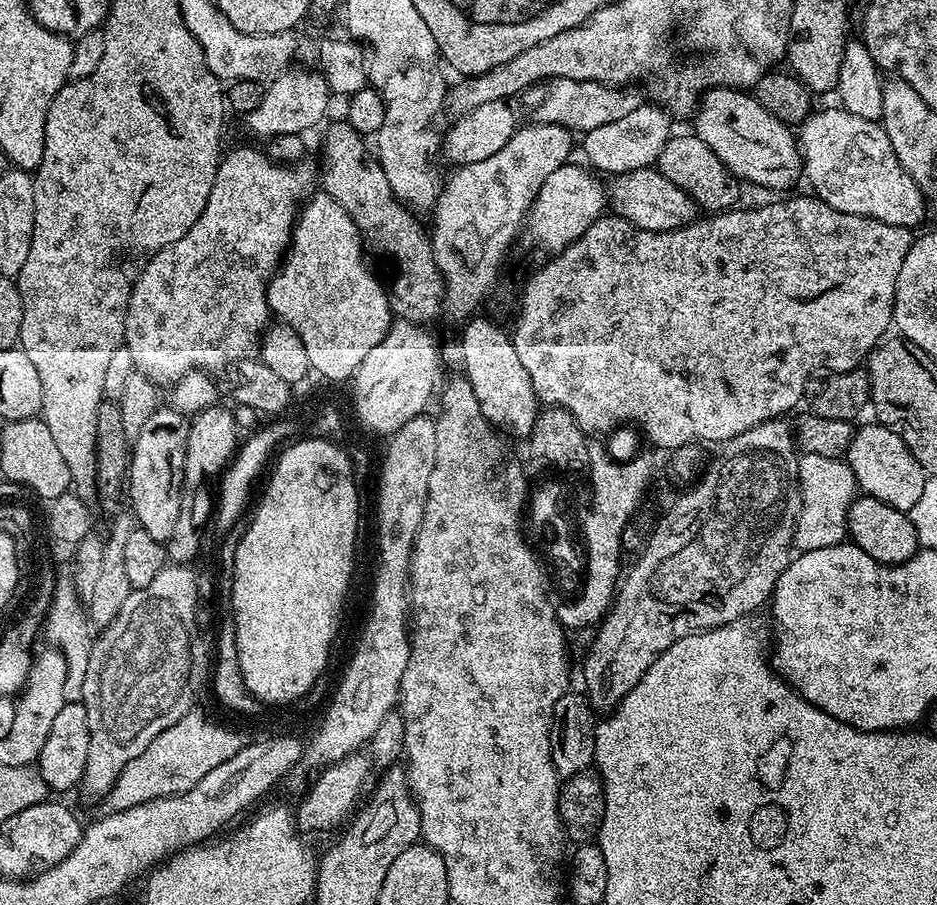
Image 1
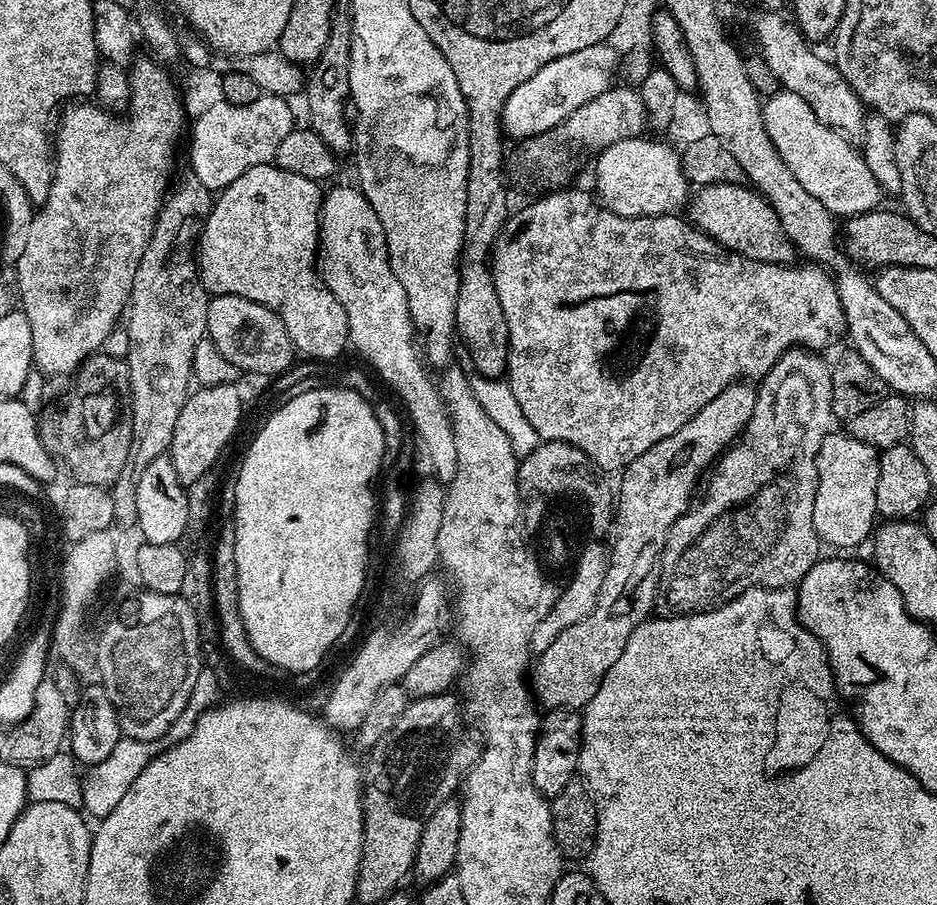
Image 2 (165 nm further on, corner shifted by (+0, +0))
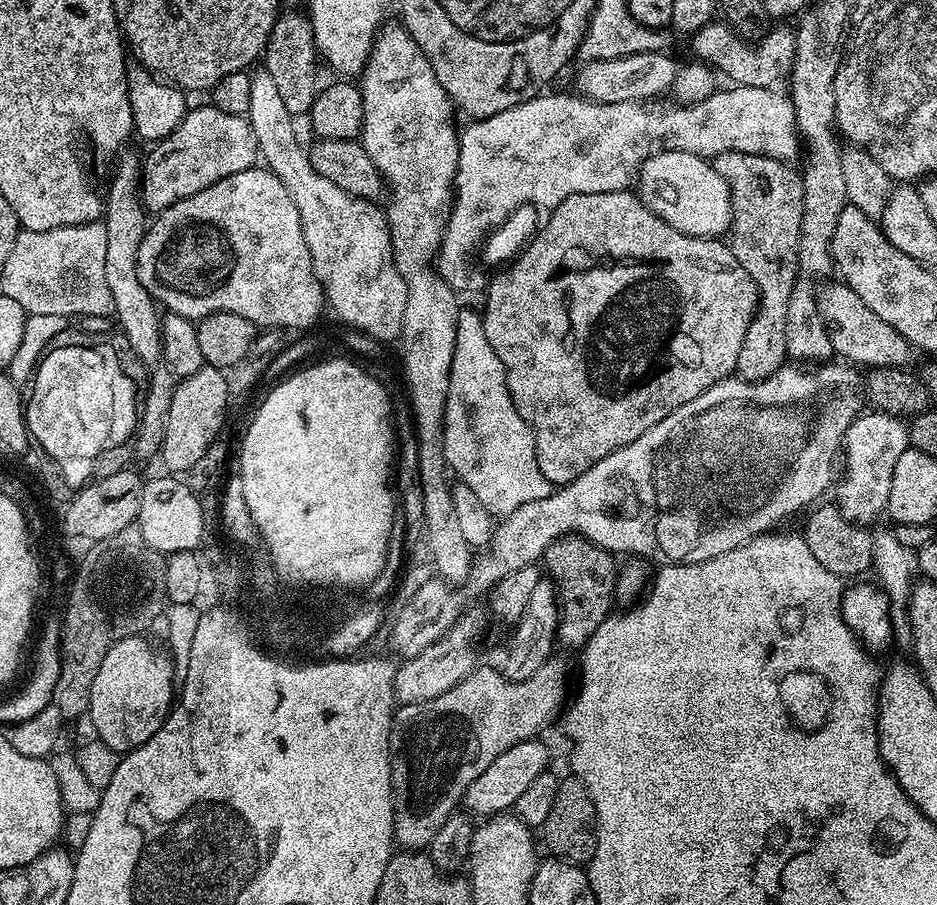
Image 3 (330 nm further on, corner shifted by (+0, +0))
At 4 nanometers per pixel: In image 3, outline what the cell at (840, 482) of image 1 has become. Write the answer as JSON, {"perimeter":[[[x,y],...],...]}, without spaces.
{"perimeter":[[[868,410],[856,417],[844,435],[842,475],[834,488],[835,503],[846,519],[856,525],[868,526],[871,520],[885,515],[894,466],[909,446],[908,424],[899,415]]]}

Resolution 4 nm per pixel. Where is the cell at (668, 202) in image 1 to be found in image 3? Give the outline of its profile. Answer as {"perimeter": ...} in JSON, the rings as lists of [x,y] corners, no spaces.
{"perimeter":[[[843,282],[828,284],[816,293],[818,310],[822,310],[822,322],[826,322],[826,330],[830,334],[832,351],[841,361],[852,366],[865,364],[868,370],[875,368],[901,368],[908,366],[914,355],[914,349],[902,334],[890,322],[882,322],[854,290]]]}

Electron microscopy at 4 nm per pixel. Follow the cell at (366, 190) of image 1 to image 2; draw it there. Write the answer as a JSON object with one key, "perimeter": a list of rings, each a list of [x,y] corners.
{"perimeter":[[[337,10],[332,14],[330,38],[326,38],[326,47],[322,54],[310,66],[306,76],[306,97],[308,96],[307,127],[330,146],[337,154],[351,149],[354,144],[354,128],[346,118],[344,111],[350,103],[350,42],[352,41],[352,17],[347,11]]]}

